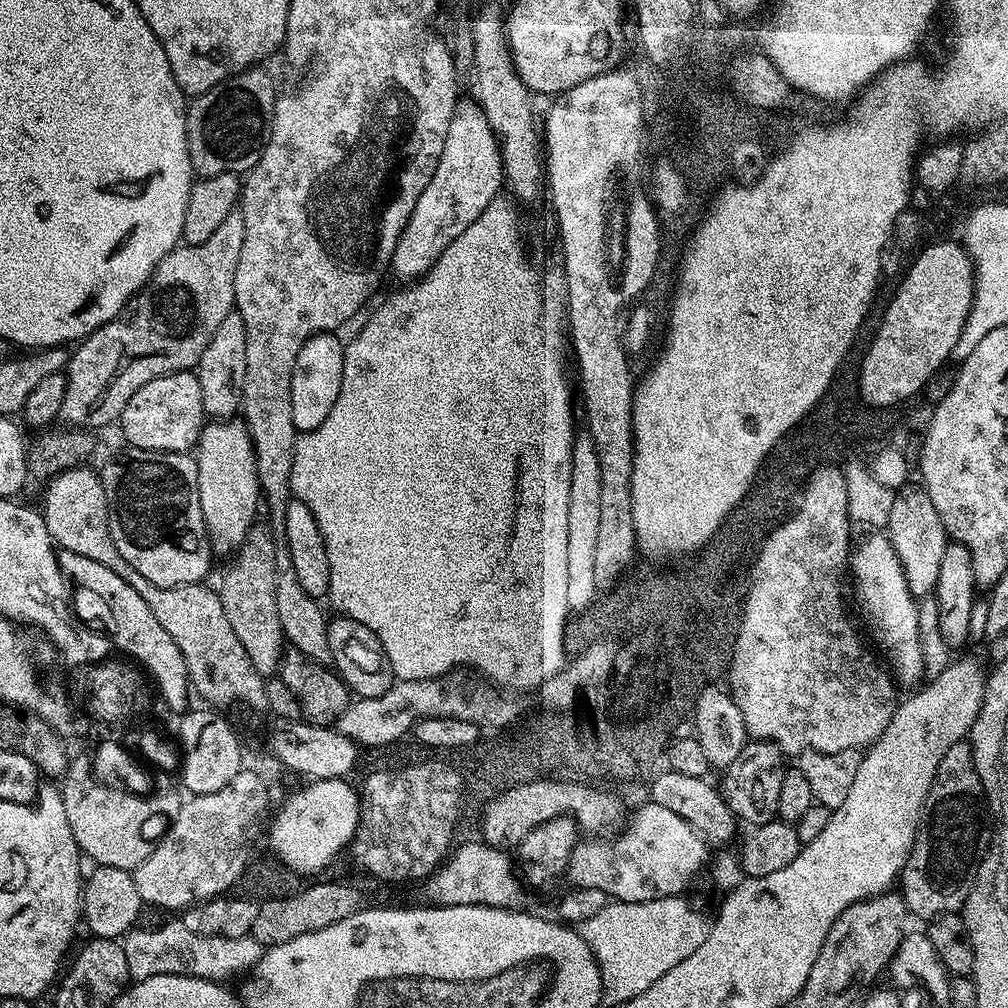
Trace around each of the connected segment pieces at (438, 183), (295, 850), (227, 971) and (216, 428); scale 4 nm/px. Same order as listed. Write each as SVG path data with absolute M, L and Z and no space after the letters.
M457 99L432 181L428 183L426 190L422 190L404 233L396 243L390 265L391 275L399 281L403 276L417 276L429 272L434 262L438 262L442 250L446 250L446 246L450 246L450 242L454 242L454 238L458 238L458 234L462 234L462 230L466 230L466 226L470 226L470 222L474 222L478 214L482 214L482 210L486 210L486 206L490 206L490 202L501 195L500 187L503 189L505 184L504 163L500 157L500 141L496 138L496 131L492 129L483 108L475 99Z
M313 779L305 788L292 792L287 797L288 807L284 808L276 825L269 827L273 844L284 860L292 867L305 871L319 868L325 871L344 847L357 835L360 826L360 798L357 789L348 785L347 779Z
M176 918L154 930L134 928L122 940L128 975L133 981L145 980L158 974L202 977L222 982L226 978L249 971L261 959L264 946L250 936L230 938L222 935L198 935Z
M240 418L205 423L200 431L200 443L194 449L194 459L198 466L198 498L202 502L202 518L206 522L208 541L212 543L213 553L217 557L227 557L240 549L247 540L248 531L257 523L256 507L262 504L256 455L247 424Z

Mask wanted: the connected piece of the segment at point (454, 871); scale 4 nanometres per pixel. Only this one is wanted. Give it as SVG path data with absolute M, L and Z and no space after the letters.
M477 842L464 844L453 851L444 863L427 877L424 892L433 905L441 908L450 906L486 906L487 908L519 909L520 884L512 873L512 860L509 853L491 844Z

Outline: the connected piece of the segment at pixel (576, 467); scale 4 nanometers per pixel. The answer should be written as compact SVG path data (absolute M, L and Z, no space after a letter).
M587 434L577 435L576 442L572 446L572 473L570 474L570 510L569 525L567 527L566 547L566 602L573 613L587 613L591 609L598 595L598 589L594 582L594 550L598 539L598 521L600 521L600 499L602 498L602 470L598 466L598 454Z

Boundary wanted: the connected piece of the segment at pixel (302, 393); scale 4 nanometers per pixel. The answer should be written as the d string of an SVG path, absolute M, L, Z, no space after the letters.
M319 332L311 336L298 350L298 362L294 362L294 378L290 378L290 402L294 402L294 426L297 433L318 430L322 422L326 422L326 414L334 410L334 402L338 402L338 394L342 390L342 374L344 373L344 350L346 344L332 332Z

